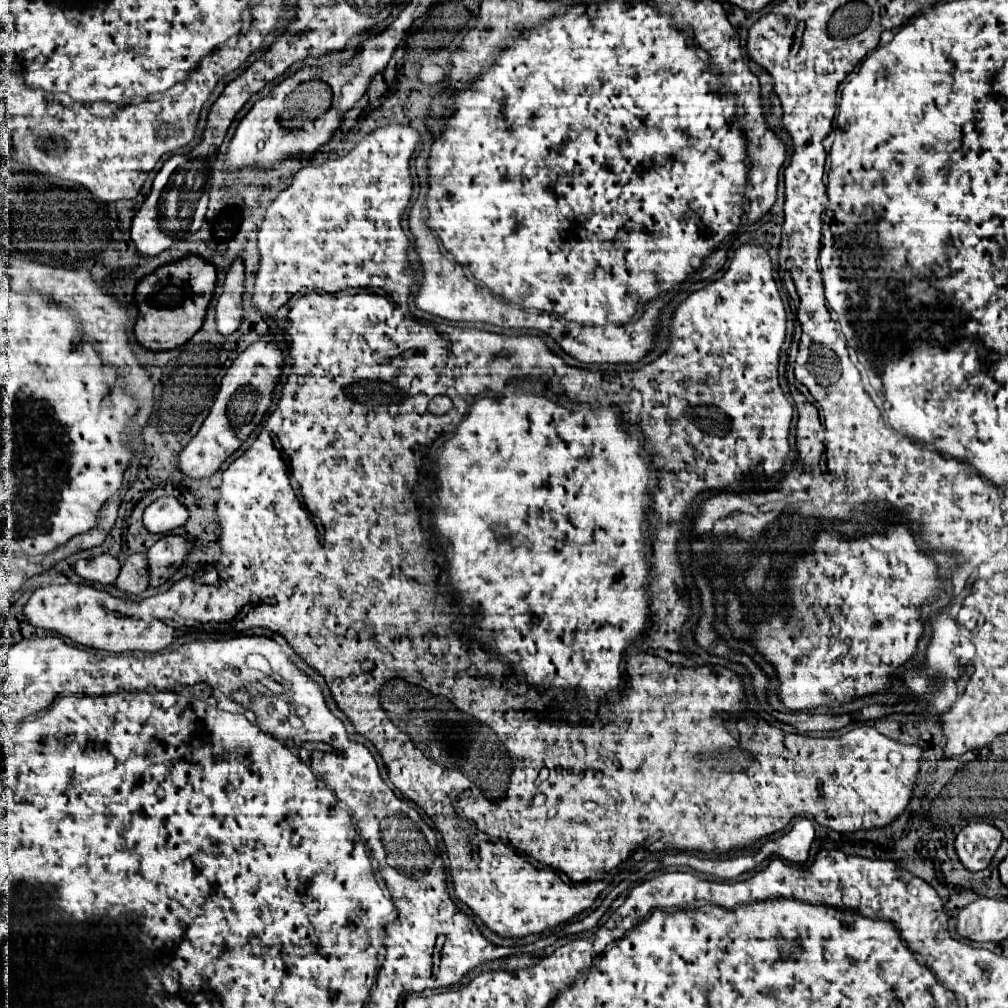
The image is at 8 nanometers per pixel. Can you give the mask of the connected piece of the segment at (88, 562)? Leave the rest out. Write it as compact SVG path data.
M99 554L95 558L83 558L75 564L75 572L89 582L113 584L119 576L121 562L111 554Z

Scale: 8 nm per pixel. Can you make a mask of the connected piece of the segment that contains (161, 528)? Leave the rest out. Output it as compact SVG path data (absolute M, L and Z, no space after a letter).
M161 496L143 514L143 524L153 534L163 534L183 526L189 518L187 508L175 496Z

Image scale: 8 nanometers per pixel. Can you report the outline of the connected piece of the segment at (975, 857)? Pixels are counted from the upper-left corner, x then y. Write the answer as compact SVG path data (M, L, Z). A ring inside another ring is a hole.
M973 822L959 832L955 840L955 850L967 870L979 872L989 866L1001 840L1003 834L999 828L987 822Z

